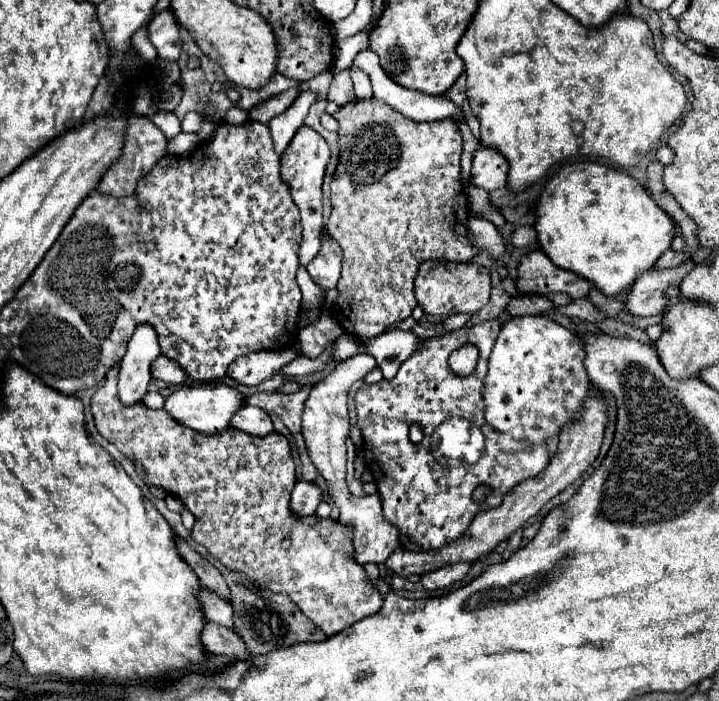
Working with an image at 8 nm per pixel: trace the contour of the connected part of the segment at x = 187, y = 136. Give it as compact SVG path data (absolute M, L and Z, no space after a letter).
M179 133L175 139L169 141L167 151L169 155L187 155L189 151L193 151L193 147L197 147L199 139L193 133Z

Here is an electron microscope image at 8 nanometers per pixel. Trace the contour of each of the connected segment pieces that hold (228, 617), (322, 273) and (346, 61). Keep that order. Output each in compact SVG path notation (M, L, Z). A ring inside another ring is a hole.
M201 585L201 591L199 591L199 593L201 593L201 595L199 595L199 601L201 601L201 607L203 607L203 611L205 611L205 617L207 617L209 621L219 623L219 625L231 629L233 633L237 633L235 627L233 627L233 607L231 607L227 601L219 599L215 593L211 593L211 591L209 591L207 587L203 587L203 585Z
M323 243L317 257L307 265L311 279L327 291L325 305L335 305L337 301L337 279L341 275L341 247L337 243ZM331 289L331 291L329 291Z
M371 27L363 29L361 33L357 33L353 37L347 37L347 39L337 41L337 45L335 45L335 61L333 61L333 69L331 69L333 75L339 73L345 67L351 67L353 57L359 51L363 51L363 49L369 47L369 31L371 31Z

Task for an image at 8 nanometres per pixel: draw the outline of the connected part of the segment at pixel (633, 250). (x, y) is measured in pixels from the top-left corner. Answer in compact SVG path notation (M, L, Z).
M577 163L563 167L545 185L539 197L535 229L539 233L543 253L557 267L581 275L605 297L619 297L623 291L629 291L637 275L653 269L657 259L671 249L671 241L677 233L675 221L647 195L637 179L601 163Z

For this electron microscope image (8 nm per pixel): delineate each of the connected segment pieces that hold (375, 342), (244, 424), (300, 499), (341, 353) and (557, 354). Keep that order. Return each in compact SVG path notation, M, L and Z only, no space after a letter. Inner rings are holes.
M399 329L361 341L365 353L377 359L377 365L381 367L385 379L395 377L399 365L419 347L419 343L421 339L417 339L411 331L399 331Z
M245 405L237 415L233 415L231 427L247 431L249 435L255 435L255 437L265 437L275 431L267 411L263 411L261 407L251 407L251 405Z
M299 479L293 489L293 495L291 495L291 509L303 517L313 515L315 509L319 507L319 503L323 501L323 495L325 495L325 491L317 483Z
M344 333L337 338L335 353L333 353L334 361L344 361L349 357L356 355L359 351L359 342L356 338Z
M543 315L513 317L501 327L497 343L489 357L489 371L483 383L485 421L499 433L509 433L517 441L529 441L531 445L547 445L557 437L567 423L579 419L583 403L591 395L591 379L585 371L585 349L577 335L567 327Z

